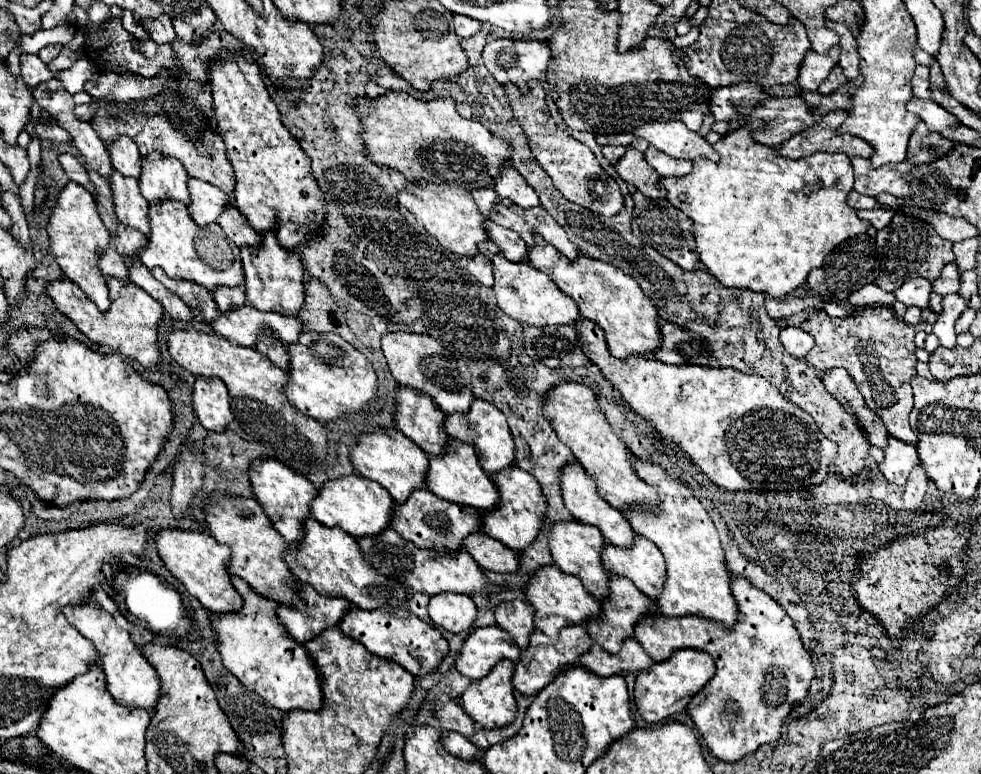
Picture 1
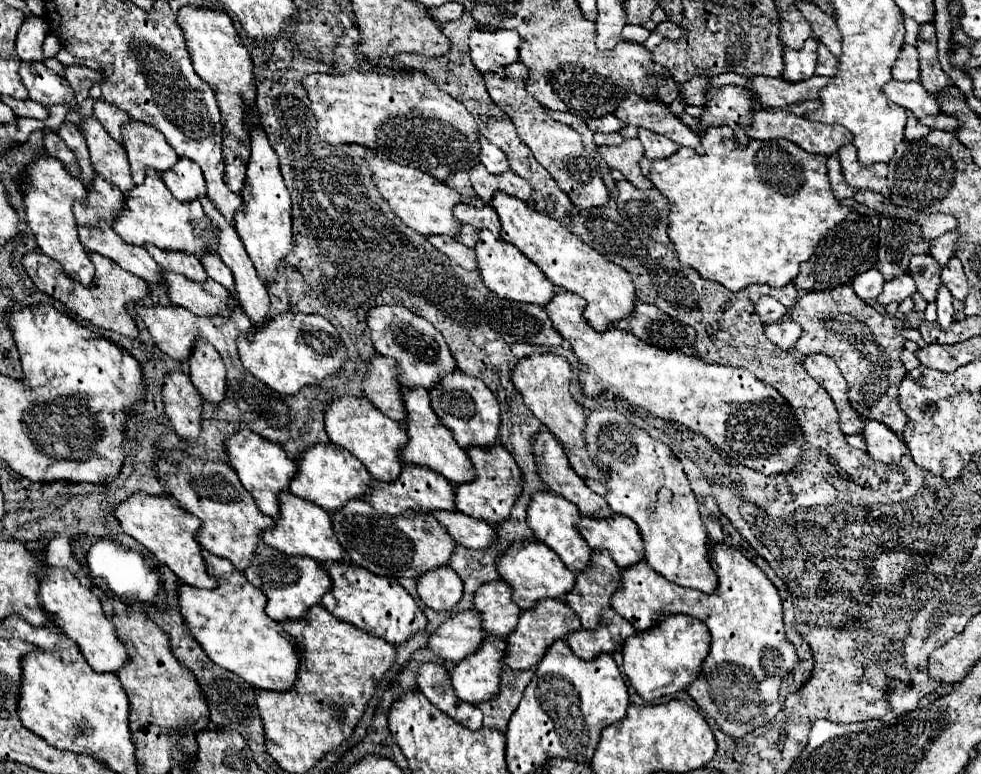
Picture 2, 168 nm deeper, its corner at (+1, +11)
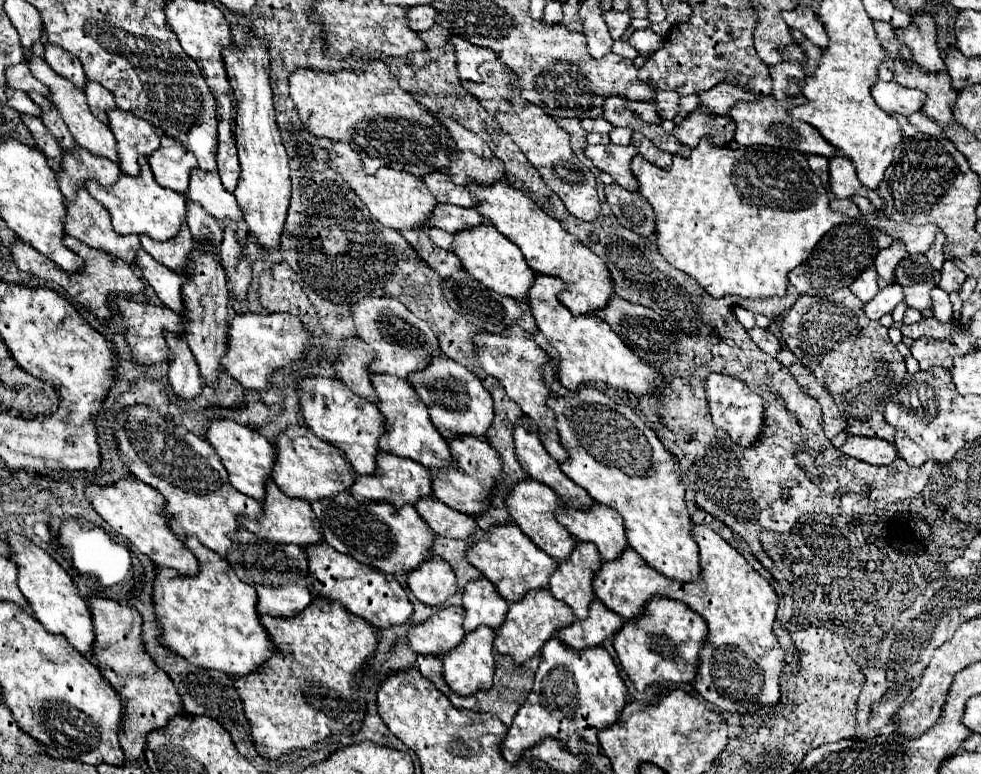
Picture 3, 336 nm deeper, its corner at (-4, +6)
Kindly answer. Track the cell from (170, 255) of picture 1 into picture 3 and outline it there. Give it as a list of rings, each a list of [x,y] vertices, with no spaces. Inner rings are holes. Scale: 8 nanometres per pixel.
[[[141,158],[139,166],[141,166],[141,174],[137,178],[129,178],[129,176],[121,174],[117,184],[109,186],[109,190],[101,190],[101,186],[97,186],[97,182],[89,182],[87,192],[111,214],[113,230],[117,234],[123,234],[123,236],[147,234],[149,238],[153,238],[157,242],[167,242],[179,234],[181,224],[187,218],[187,200],[189,198],[185,194],[177,194],[175,190],[159,186],[155,182],[149,162],[145,158]]]

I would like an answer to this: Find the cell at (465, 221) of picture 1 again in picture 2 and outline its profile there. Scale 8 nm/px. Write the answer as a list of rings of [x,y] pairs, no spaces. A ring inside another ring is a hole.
[[[366,155],[364,161],[368,163],[368,169],[372,173],[374,185],[378,187],[380,197],[384,197],[384,201],[388,201],[392,213],[410,229],[414,229],[420,235],[450,235],[454,237],[458,233],[460,223],[454,219],[452,215],[452,207],[456,203],[460,203],[460,195],[446,187],[444,183],[440,183],[438,179],[422,173],[420,169],[414,167],[402,167],[394,161],[388,161],[382,155]]]

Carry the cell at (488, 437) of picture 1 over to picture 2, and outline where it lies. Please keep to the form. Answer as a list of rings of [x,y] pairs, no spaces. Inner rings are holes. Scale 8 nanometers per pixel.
[[[460,369],[444,375],[436,389],[428,391],[432,409],[440,421],[452,431],[456,443],[466,449],[468,445],[492,445],[498,439],[500,427],[500,407],[494,393],[476,377],[460,373]]]

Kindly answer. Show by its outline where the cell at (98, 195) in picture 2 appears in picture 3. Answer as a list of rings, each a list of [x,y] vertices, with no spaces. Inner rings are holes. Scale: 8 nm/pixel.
[[[77,148],[73,152],[65,152],[63,170],[57,174],[57,178],[59,178],[59,188],[63,196],[69,200],[75,200],[77,192],[85,188],[87,180],[95,180],[99,182],[99,186],[107,188],[117,182],[119,174],[121,170],[117,164]]]

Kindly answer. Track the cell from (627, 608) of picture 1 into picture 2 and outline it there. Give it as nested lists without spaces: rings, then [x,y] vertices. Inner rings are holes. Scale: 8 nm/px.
[[[592,551],[586,571],[576,573],[576,583],[562,599],[580,617],[584,629],[596,629],[600,611],[610,609],[612,593],[620,589],[620,569],[608,551]]]

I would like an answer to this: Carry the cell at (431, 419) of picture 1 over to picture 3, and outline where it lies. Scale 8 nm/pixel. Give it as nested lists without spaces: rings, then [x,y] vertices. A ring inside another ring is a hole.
[[[359,338],[347,340],[339,348],[339,360],[335,366],[337,376],[353,390],[359,394],[363,400],[369,400],[377,404],[377,392],[371,386],[371,370],[369,364],[375,360],[375,352],[371,346],[361,342]]]

